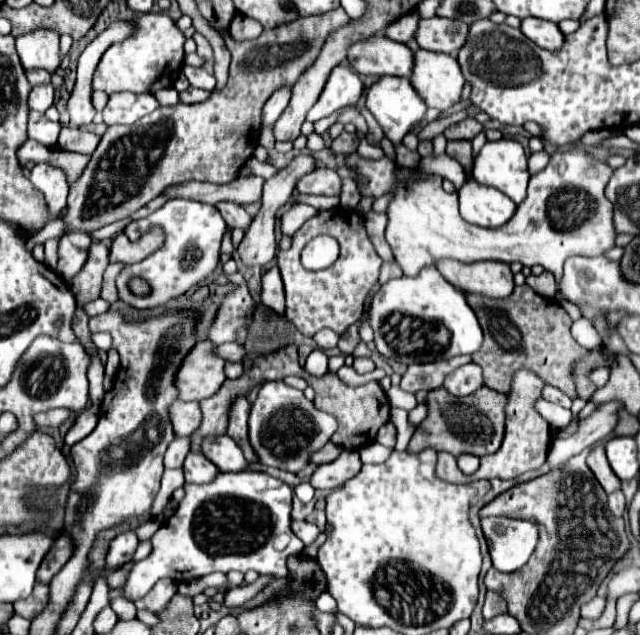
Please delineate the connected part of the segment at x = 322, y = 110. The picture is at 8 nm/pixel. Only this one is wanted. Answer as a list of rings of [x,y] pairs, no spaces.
[[[337,65],[337,69],[333,69],[333,73],[329,75],[329,81],[319,101],[309,111],[307,121],[315,123],[347,105],[355,105],[361,99],[361,95],[363,95],[363,83],[357,77],[357,73],[349,71],[345,65]]]

